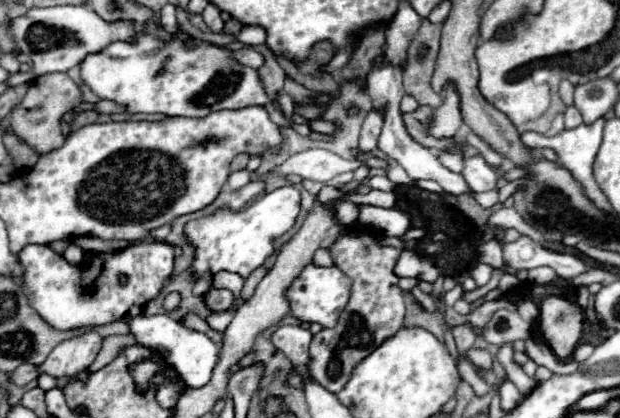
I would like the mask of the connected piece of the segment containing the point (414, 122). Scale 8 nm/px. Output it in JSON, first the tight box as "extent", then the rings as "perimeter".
{"extent":[403,106,453,150],"perimeter":[[[419,106],[415,112],[403,116],[403,124],[405,124],[407,132],[411,134],[411,138],[415,138],[415,142],[419,142],[421,146],[437,148],[437,150],[451,150],[453,148],[453,140],[435,140],[435,138],[431,138],[427,134],[427,128],[429,128],[429,122],[431,122],[431,114],[433,114],[433,108]]]}

